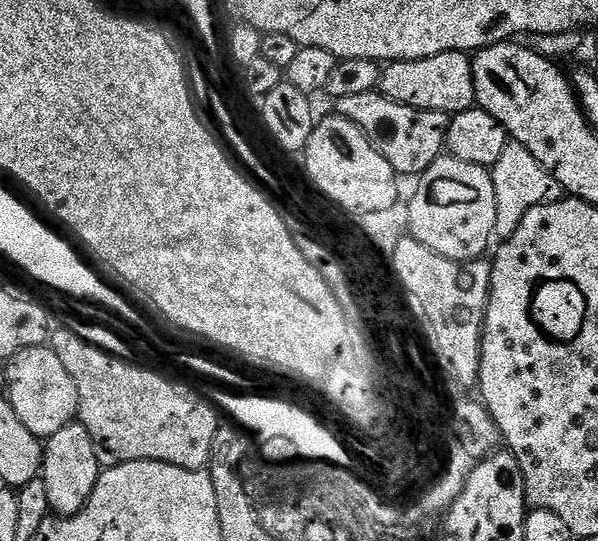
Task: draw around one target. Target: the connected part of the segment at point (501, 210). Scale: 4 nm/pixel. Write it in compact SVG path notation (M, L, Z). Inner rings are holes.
M514 140L507 144L505 151L501 151L501 159L497 159L497 163L491 166L489 172L497 195L495 237L500 242L511 238L513 231L517 231L521 219L525 219L525 215L533 207L560 200L565 193L554 175L546 170L521 143Z

